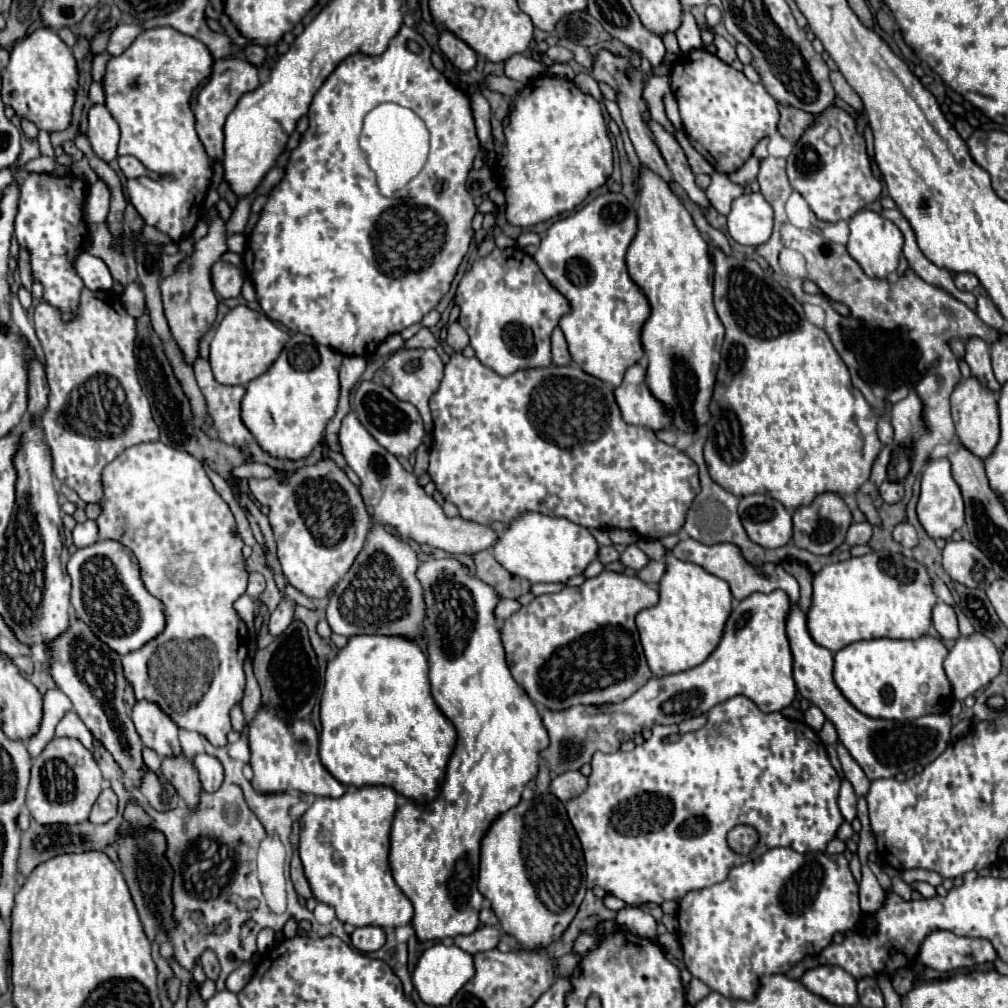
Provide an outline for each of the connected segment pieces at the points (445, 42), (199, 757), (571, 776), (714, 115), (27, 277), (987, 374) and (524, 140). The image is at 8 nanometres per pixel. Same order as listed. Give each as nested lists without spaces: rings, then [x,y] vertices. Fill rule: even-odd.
[[[441,30],[439,34],[439,48],[441,52],[463,72],[475,68],[475,62],[477,62],[477,54],[473,48],[469,48],[463,40],[459,40],[453,32],[449,30]]]
[[[201,752],[193,756],[193,766],[199,772],[199,780],[205,792],[213,792],[223,784],[223,766],[219,762],[219,758]]]
[[[571,770],[551,780],[551,794],[561,802],[567,802],[569,798],[579,796],[585,790],[585,786],[587,786],[587,778],[581,772]]]
[[[703,48],[691,50],[675,60],[671,68],[671,90],[677,96],[689,142],[721,174],[741,168],[761,138],[777,134],[779,108],[765,86],[761,82],[749,82],[743,72]]]
[[[25,248],[19,250],[19,278],[21,278],[21,284],[25,288],[31,288],[33,286],[33,272],[31,272],[31,260],[29,260],[29,252]]]
[[[969,338],[965,342],[967,346],[967,356],[965,362],[971,368],[971,374],[991,392],[999,392],[1001,386],[993,376],[993,368],[991,368],[991,354],[989,354],[989,346],[981,340],[981,338]]]
[[[543,74],[525,84],[515,98],[515,112],[511,112],[505,138],[507,152],[497,164],[503,166],[501,174],[507,186],[507,220],[515,226],[533,226],[575,210],[589,196],[589,192],[601,188],[613,172],[613,144],[609,140],[599,102],[585,96],[571,80],[563,80],[559,76]]]

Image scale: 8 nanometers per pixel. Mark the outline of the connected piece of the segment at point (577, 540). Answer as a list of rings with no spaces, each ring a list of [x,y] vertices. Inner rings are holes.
[[[525,514],[509,524],[501,534],[501,542],[493,548],[495,558],[513,574],[529,582],[567,582],[585,572],[585,568],[599,556],[599,544],[593,534],[569,522],[567,518],[553,518],[545,514]]]

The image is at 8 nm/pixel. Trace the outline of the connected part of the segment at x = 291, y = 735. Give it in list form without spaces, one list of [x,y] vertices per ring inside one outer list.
[[[259,710],[253,722],[249,724],[249,748],[251,748],[251,768],[253,768],[253,786],[259,792],[285,792],[289,788],[315,794],[339,798],[347,792],[347,786],[335,780],[319,760],[317,752],[317,732],[311,722],[293,722],[287,726],[277,720],[271,710]]]

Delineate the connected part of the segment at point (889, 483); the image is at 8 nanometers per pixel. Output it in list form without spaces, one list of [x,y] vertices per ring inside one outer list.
[[[885,480],[879,488],[879,494],[885,502],[899,502],[903,498],[903,484],[895,480]]]

